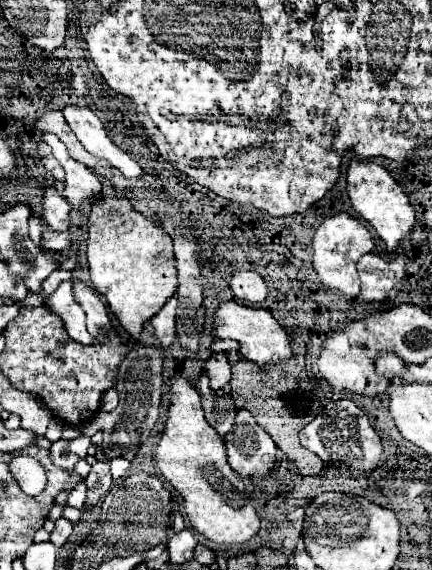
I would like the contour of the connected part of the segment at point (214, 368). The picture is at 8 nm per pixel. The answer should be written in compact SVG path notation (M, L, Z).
M213 353L205 361L205 369L211 379L211 389L221 389L231 379L231 363L227 359L227 353Z

